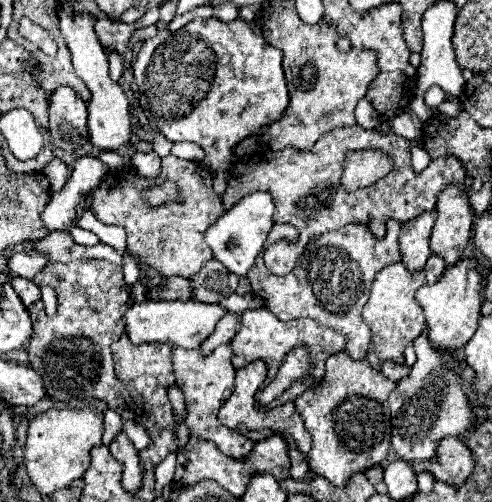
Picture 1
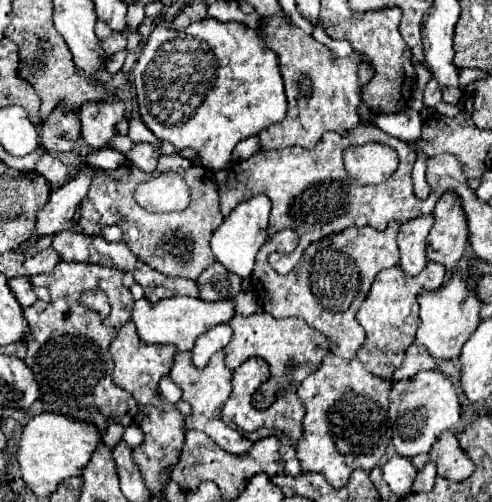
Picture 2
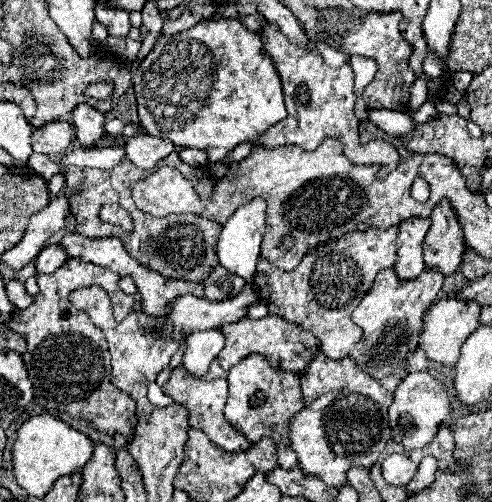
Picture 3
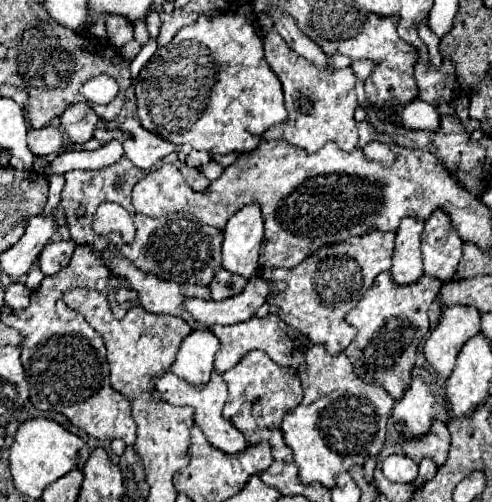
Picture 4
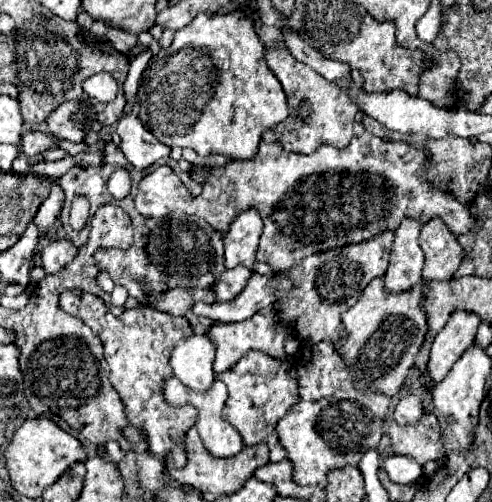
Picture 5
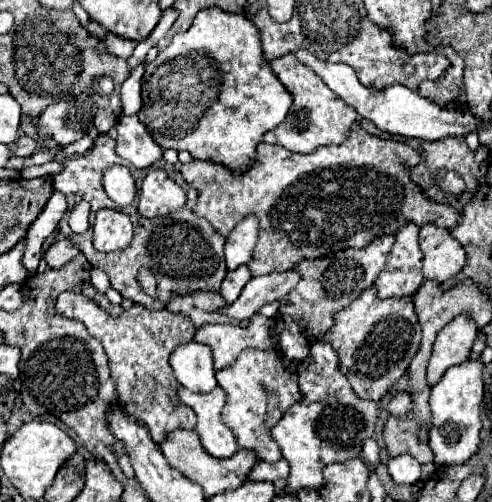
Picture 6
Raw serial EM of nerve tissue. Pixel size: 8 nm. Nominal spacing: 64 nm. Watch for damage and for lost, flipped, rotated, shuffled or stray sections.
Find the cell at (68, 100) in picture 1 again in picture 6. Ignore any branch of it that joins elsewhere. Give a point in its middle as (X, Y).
(25, 147)

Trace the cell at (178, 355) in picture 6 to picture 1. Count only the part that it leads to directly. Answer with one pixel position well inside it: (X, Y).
(226, 329)

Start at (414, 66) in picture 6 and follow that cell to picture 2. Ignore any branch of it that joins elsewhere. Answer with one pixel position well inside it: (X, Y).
(377, 35)

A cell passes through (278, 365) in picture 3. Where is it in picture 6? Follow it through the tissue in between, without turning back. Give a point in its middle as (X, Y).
(228, 341)

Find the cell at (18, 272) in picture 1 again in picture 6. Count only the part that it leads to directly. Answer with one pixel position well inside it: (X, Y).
(57, 256)

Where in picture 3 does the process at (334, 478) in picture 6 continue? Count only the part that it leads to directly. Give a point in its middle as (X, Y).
(348, 498)

